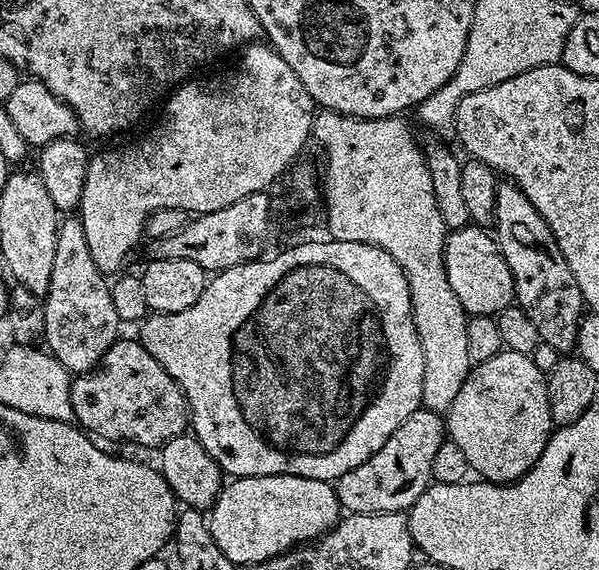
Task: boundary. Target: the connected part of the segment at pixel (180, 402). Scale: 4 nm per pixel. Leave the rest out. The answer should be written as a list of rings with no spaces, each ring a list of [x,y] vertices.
[[[118,338],[111,349],[107,349],[99,366],[88,375],[76,376],[70,387],[73,419],[94,436],[126,439],[141,447],[157,449],[171,441],[171,437],[186,434],[190,426],[185,392],[136,338]]]

